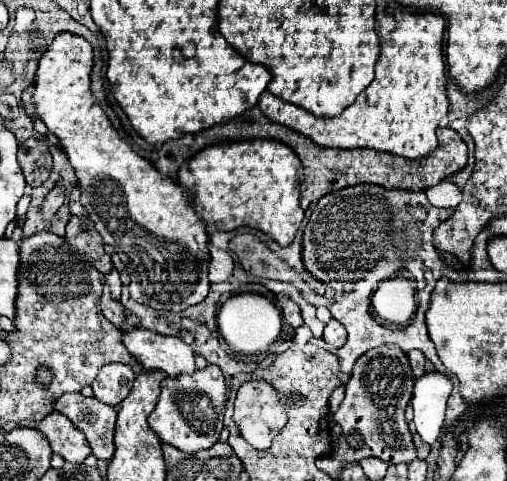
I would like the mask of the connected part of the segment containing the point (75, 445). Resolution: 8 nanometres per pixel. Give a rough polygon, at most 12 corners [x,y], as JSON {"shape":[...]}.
{"shape":[[52,412],[40,430],[52,452],[82,464],[92,454],[86,436],[66,416]]}

